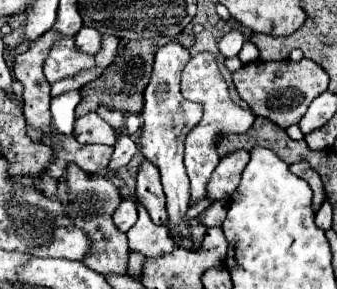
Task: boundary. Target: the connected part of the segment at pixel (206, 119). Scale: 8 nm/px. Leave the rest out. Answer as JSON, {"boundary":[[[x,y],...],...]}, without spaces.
{"boundary":[[[209,51],[193,55],[189,59],[189,63],[185,65],[183,77],[181,77],[181,95],[187,101],[203,105],[201,121],[185,137],[185,169],[187,169],[187,175],[191,179],[191,205],[195,205],[197,201],[205,199],[207,181],[211,179],[213,169],[219,165],[219,159],[221,159],[217,155],[219,139],[225,137],[225,135],[247,133],[251,129],[253,121],[255,121],[255,115],[245,111],[243,107],[239,107],[231,99],[227,81],[223,79],[223,75],[219,71],[219,65],[217,65],[217,55],[209,53]]]}

